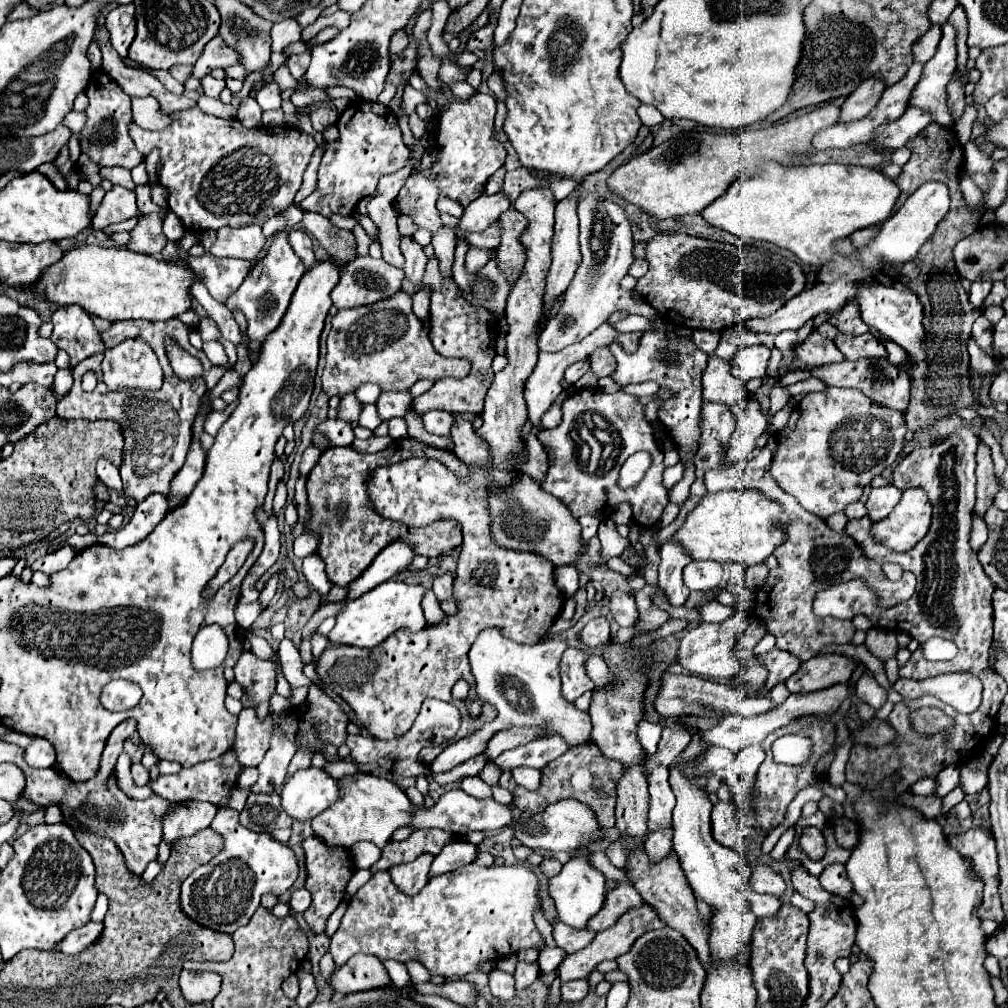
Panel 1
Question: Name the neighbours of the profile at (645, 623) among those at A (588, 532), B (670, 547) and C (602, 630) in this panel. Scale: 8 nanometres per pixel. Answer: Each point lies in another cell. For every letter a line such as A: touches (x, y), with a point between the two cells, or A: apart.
A: apart
B: touches (661, 587)
C: apart

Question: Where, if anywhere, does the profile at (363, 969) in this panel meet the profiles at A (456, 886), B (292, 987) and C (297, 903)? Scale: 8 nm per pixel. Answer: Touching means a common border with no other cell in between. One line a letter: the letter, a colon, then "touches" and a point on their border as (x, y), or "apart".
A: touches (359, 953)
B: apart
C: apart

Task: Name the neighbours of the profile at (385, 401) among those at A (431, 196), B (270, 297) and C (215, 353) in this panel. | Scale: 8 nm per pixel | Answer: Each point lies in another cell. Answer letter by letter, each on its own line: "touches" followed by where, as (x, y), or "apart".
A: apart
B: apart
C: apart

